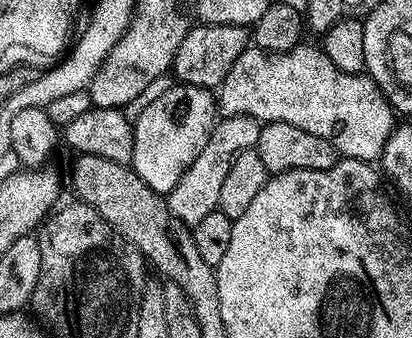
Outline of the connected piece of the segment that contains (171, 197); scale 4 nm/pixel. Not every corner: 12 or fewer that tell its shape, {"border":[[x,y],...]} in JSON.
{"border":[[217,120],[206,147],[166,194],[191,227],[217,212],[234,159],[256,148],[261,122]]}

